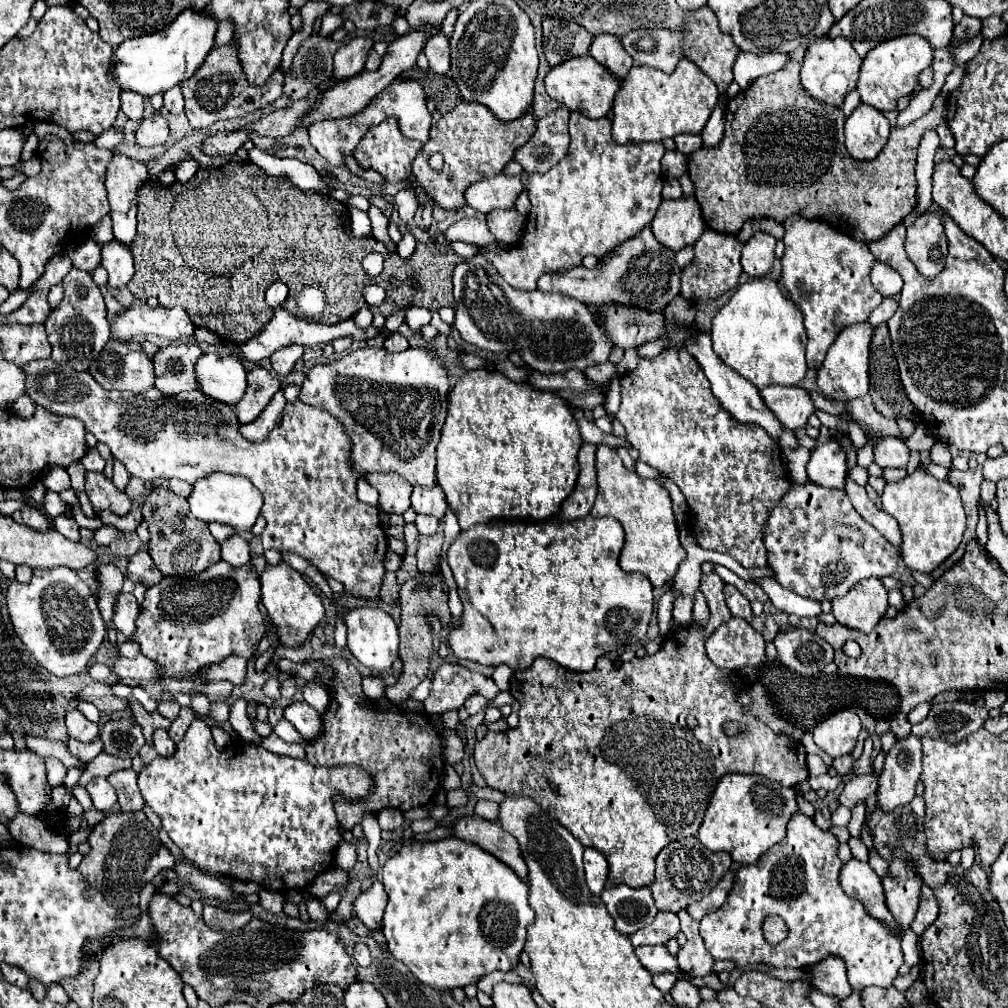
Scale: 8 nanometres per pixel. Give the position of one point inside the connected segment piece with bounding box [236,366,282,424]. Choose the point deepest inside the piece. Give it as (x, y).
(262, 385)

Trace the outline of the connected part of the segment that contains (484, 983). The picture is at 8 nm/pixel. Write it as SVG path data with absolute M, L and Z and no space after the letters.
M492 972L492 974L484 976L484 978L482 978L476 986L478 986L478 990L486 992L486 994L490 996L490 994L492 994L492 988L494 988L498 982L508 982L508 984L524 984L526 988L534 990L534 986L526 984L526 982L524 982L518 974L514 974L514 972Z

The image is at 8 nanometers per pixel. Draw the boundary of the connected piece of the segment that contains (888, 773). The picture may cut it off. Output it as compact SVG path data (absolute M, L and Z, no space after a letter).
M908 734L904 740L896 740L892 750L886 754L884 772L878 778L878 804L880 808L892 810L904 806L914 798L914 786L920 780L922 750L920 740Z

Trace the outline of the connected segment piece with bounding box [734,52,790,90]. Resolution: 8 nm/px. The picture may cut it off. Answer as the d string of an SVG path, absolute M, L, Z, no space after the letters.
M740 52L734 64L734 82L744 90L756 78L780 70L789 60L789 56L784 53L766 53L758 56L750 52Z

